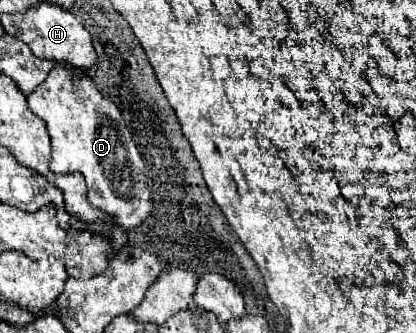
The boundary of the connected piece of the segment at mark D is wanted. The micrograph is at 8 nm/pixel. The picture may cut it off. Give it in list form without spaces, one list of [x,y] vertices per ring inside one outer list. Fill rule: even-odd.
[[[56,62],[56,66],[50,70],[48,78],[46,78],[46,80],[44,80],[44,82],[42,82],[32,94],[28,94],[28,106],[30,106],[30,110],[32,110],[38,118],[42,118],[42,120],[46,122],[48,134],[50,134],[50,138],[52,138],[52,160],[50,160],[50,170],[56,172],[56,174],[72,174],[72,172],[80,172],[80,174],[86,178],[88,200],[92,202],[92,206],[96,206],[96,208],[100,208],[100,210],[112,214],[112,216],[116,218],[116,222],[122,224],[124,230],[132,230],[132,228],[140,226],[140,224],[144,222],[144,218],[148,218],[148,214],[150,214],[150,194],[148,194],[148,188],[146,188],[146,176],[144,176],[144,160],[142,160],[142,154],[136,150],[136,144],[134,144],[134,140],[132,140],[132,136],[130,136],[130,132],[128,132],[128,128],[126,128],[126,122],[124,122],[124,118],[122,118],[122,114],[120,114],[120,108],[118,108],[114,102],[110,102],[108,98],[104,98],[104,96],[98,92],[94,80],[88,78],[88,74],[84,74],[84,72],[82,72],[82,74],[76,74],[76,70],[80,70],[80,68],[76,68],[74,64],[68,64],[68,62]]]

